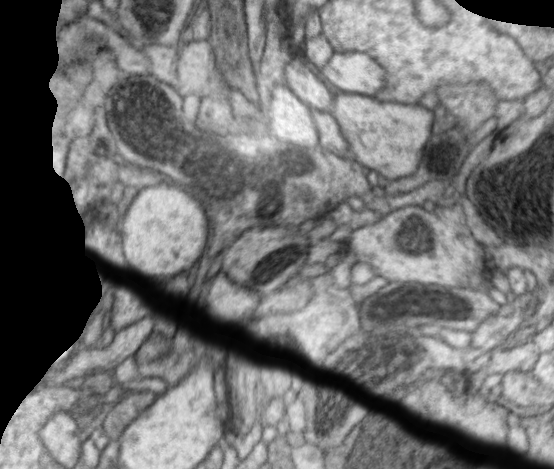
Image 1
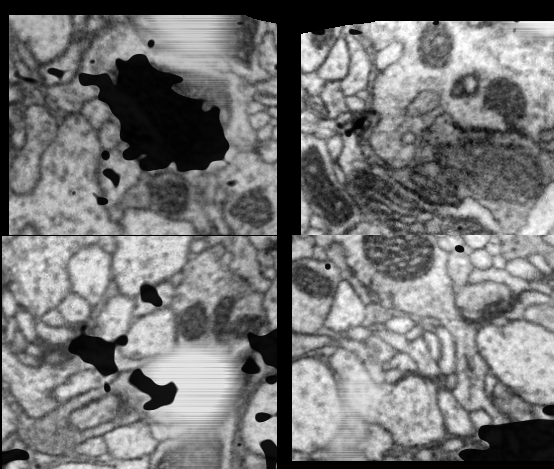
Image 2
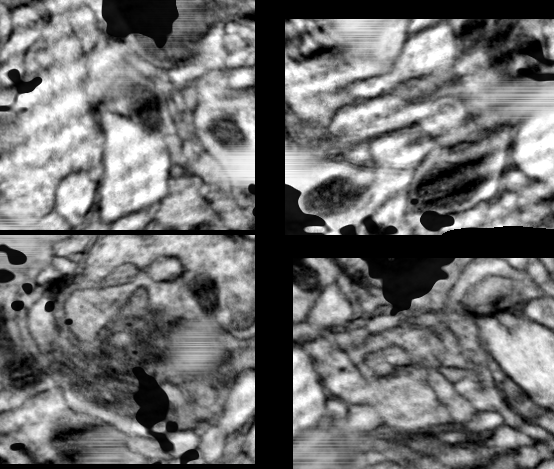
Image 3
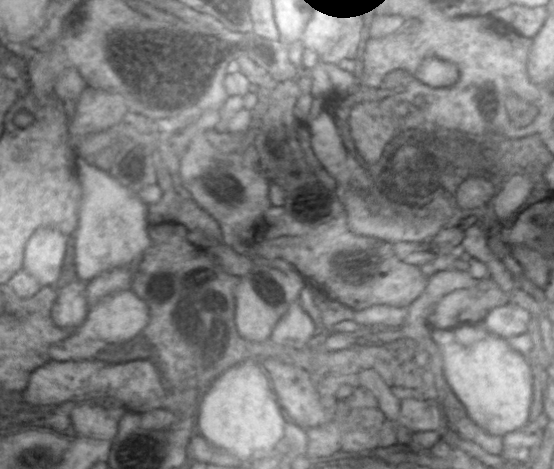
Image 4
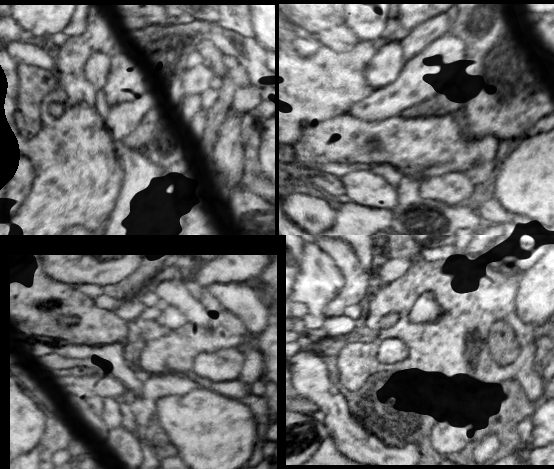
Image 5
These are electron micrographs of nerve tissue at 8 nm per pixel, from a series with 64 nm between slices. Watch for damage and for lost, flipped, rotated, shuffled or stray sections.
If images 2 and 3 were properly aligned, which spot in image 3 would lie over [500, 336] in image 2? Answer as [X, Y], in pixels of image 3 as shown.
[505, 332]

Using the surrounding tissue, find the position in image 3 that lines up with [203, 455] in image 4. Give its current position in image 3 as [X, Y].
[516, 188]

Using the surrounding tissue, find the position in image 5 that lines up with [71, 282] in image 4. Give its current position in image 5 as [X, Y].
[394, 31]

